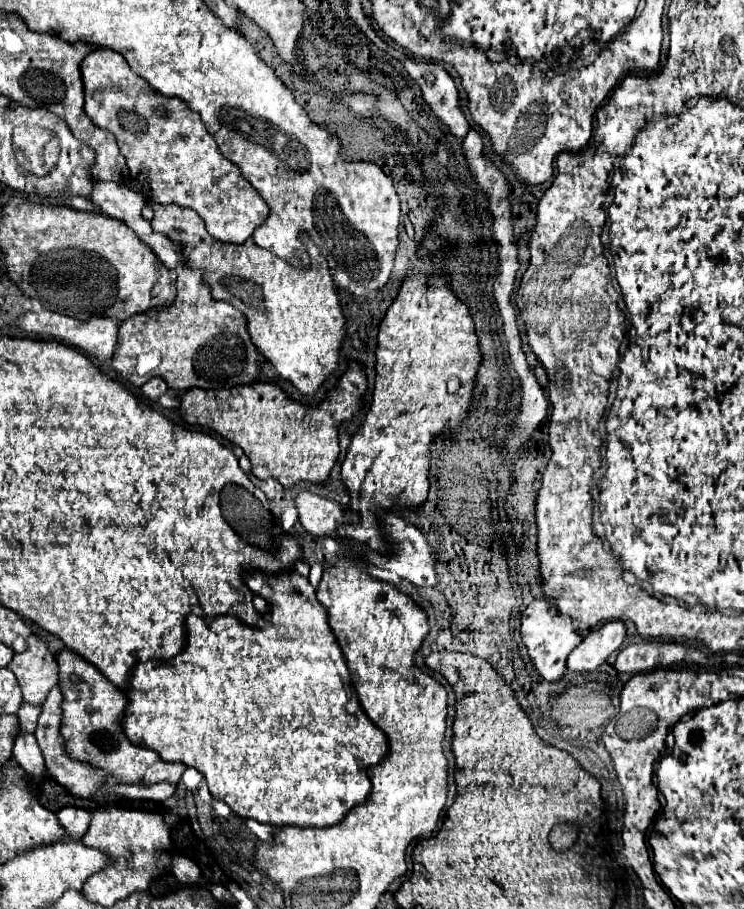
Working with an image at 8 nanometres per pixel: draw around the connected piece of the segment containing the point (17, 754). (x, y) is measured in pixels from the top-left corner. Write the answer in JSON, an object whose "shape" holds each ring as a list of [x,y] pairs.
{"shape":[[[19,733],[15,747],[13,747],[13,759],[25,769],[27,775],[31,775],[35,781],[41,781],[47,777],[45,761],[41,755],[41,749],[37,745],[35,735],[25,735]]]}

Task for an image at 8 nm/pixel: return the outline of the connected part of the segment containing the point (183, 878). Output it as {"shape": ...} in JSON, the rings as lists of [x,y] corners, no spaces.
{"shape":[[[173,855],[173,863],[171,863],[171,871],[173,875],[181,881],[181,883],[197,883],[201,877],[201,869],[199,865],[183,855]]]}

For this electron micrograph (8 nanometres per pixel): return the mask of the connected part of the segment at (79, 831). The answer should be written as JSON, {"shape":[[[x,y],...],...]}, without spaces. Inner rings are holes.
{"shape":[[[65,807],[59,813],[61,825],[65,825],[65,831],[69,831],[71,839],[81,839],[91,823],[91,811],[83,807]]]}

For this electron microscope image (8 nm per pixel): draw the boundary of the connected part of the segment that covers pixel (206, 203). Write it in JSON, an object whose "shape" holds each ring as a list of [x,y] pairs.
{"shape":[[[113,49],[91,51],[81,69],[85,113],[99,129],[115,135],[131,177],[151,189],[151,199],[161,205],[175,203],[193,209],[205,221],[207,233],[217,241],[247,241],[267,219],[269,207],[243,179],[239,167],[221,155],[197,111],[191,111],[181,99],[173,101],[153,91],[145,79],[129,69],[125,57]]]}

